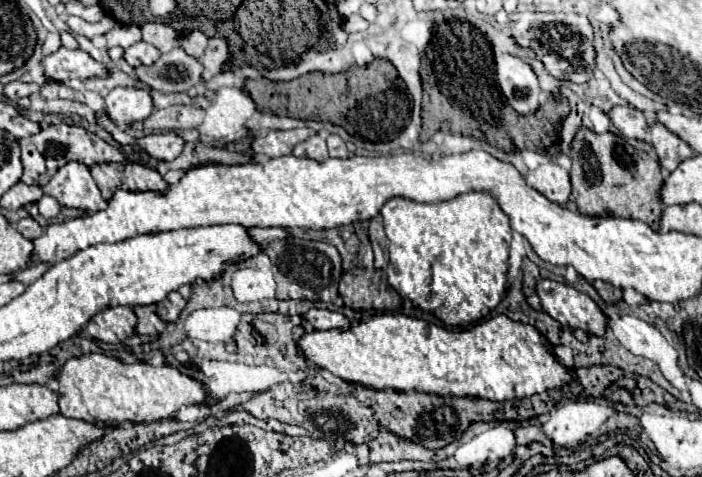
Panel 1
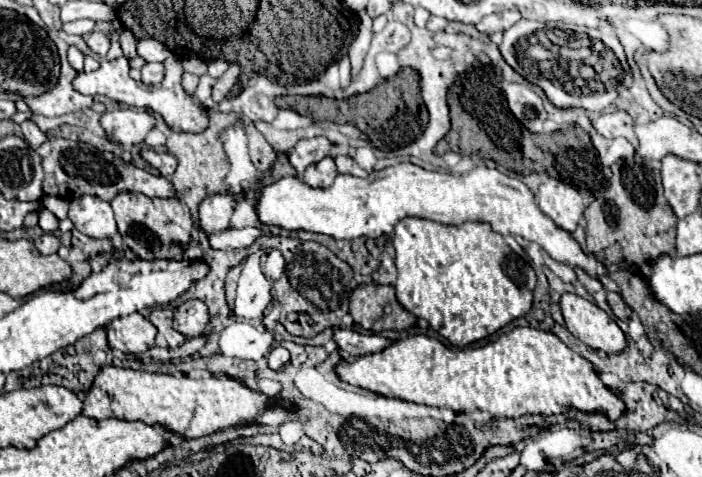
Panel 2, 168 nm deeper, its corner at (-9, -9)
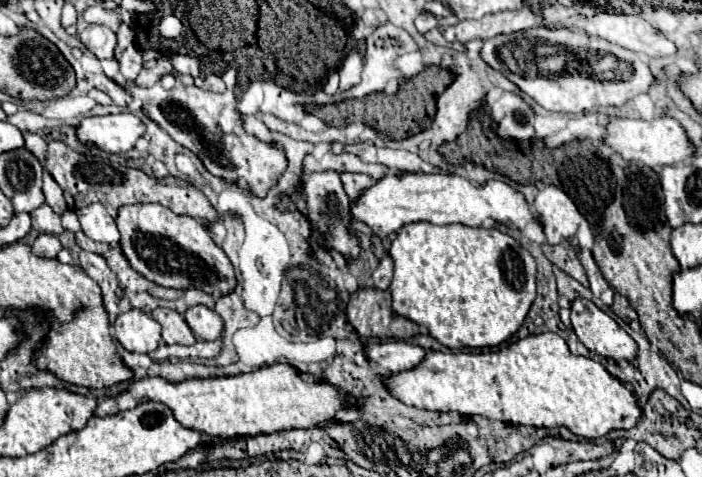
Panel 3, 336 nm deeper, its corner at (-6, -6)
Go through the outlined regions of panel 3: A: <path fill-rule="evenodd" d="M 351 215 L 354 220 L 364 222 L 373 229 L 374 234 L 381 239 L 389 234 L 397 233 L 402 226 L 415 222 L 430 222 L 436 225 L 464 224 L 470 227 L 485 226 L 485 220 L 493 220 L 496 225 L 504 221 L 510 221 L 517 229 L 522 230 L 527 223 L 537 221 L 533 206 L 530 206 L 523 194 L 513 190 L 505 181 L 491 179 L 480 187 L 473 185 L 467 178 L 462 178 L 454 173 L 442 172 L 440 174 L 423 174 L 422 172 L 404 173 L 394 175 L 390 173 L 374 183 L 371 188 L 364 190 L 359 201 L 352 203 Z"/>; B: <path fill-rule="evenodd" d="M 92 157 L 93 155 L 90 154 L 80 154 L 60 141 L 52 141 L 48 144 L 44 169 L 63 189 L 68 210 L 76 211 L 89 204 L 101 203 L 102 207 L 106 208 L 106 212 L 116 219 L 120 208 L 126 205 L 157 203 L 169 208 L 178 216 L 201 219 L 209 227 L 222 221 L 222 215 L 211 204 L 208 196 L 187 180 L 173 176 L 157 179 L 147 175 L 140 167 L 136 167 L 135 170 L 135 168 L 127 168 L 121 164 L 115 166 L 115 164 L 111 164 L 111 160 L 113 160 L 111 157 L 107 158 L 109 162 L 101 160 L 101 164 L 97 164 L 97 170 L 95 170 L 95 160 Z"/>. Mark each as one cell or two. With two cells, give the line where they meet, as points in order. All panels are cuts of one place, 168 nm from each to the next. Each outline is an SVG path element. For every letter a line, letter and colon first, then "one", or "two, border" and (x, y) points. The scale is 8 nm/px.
A: one
B: one

